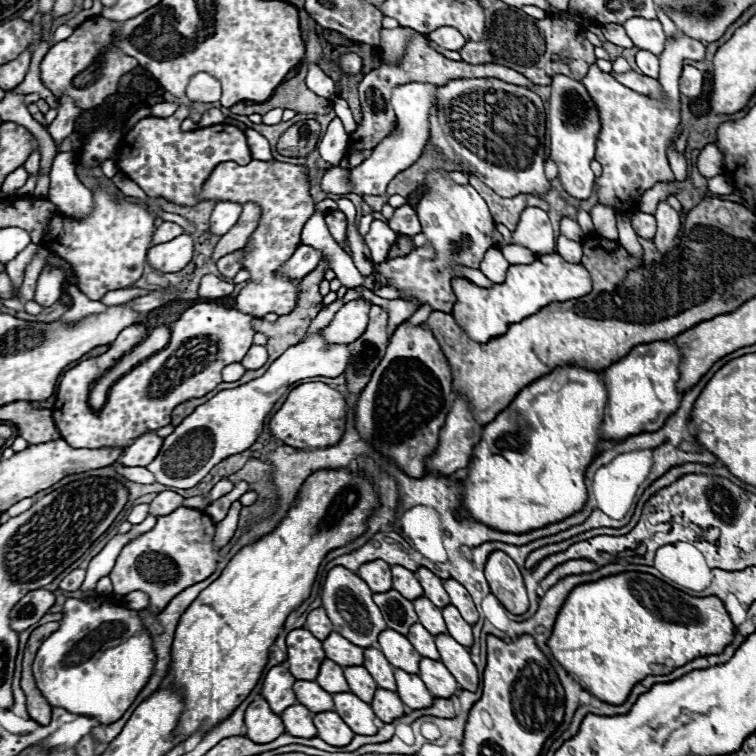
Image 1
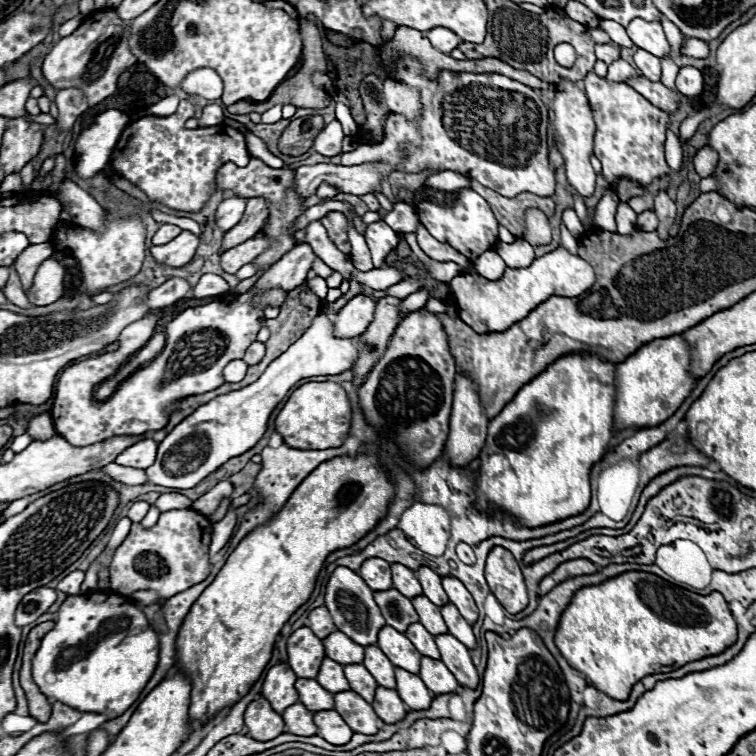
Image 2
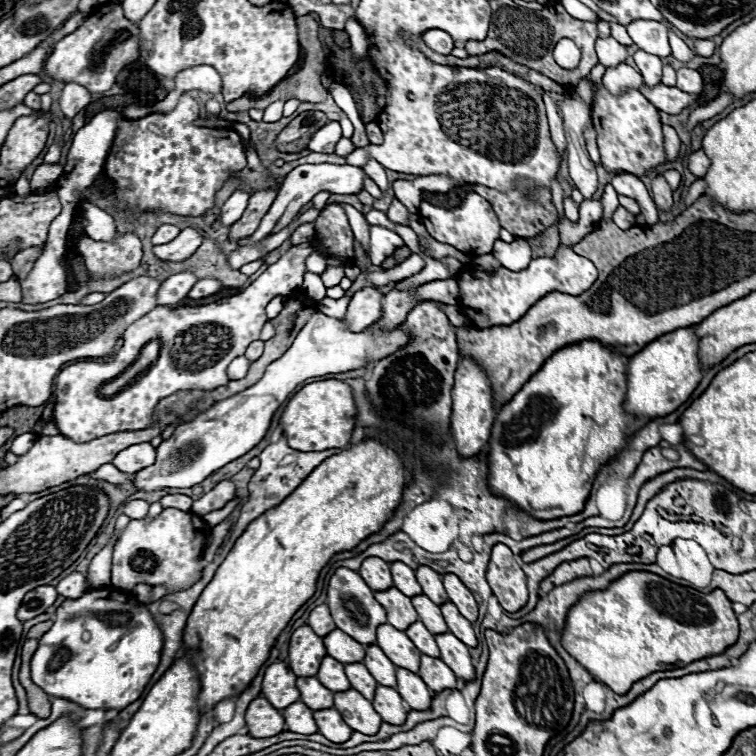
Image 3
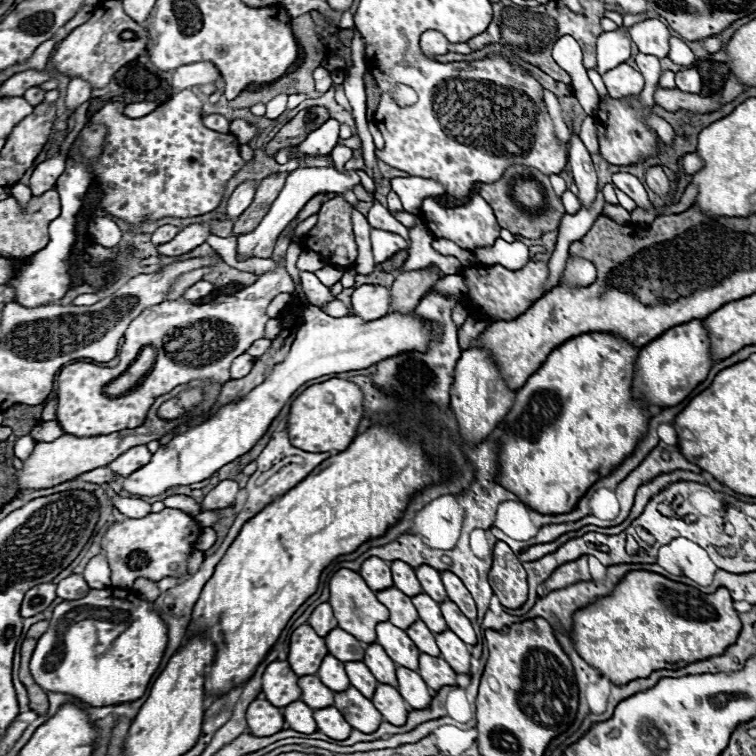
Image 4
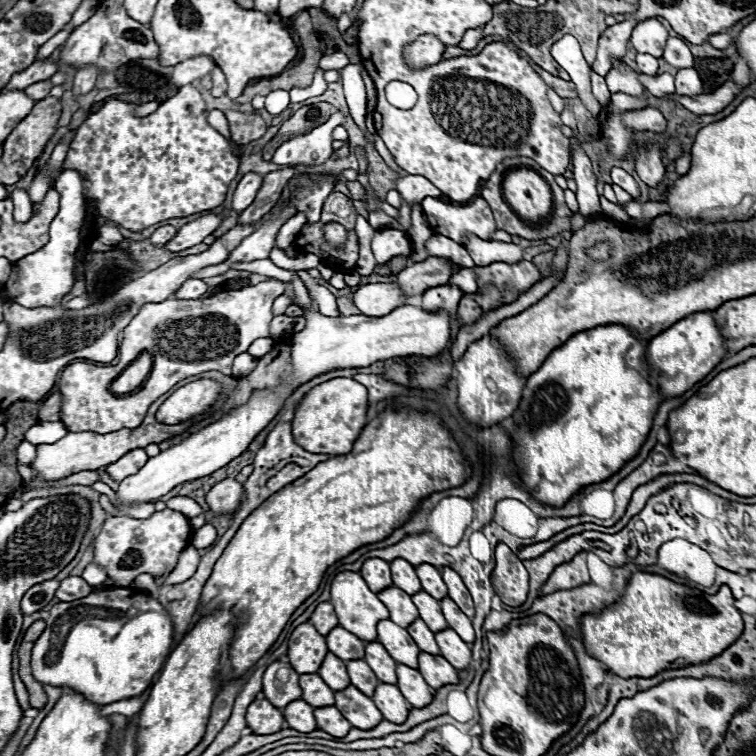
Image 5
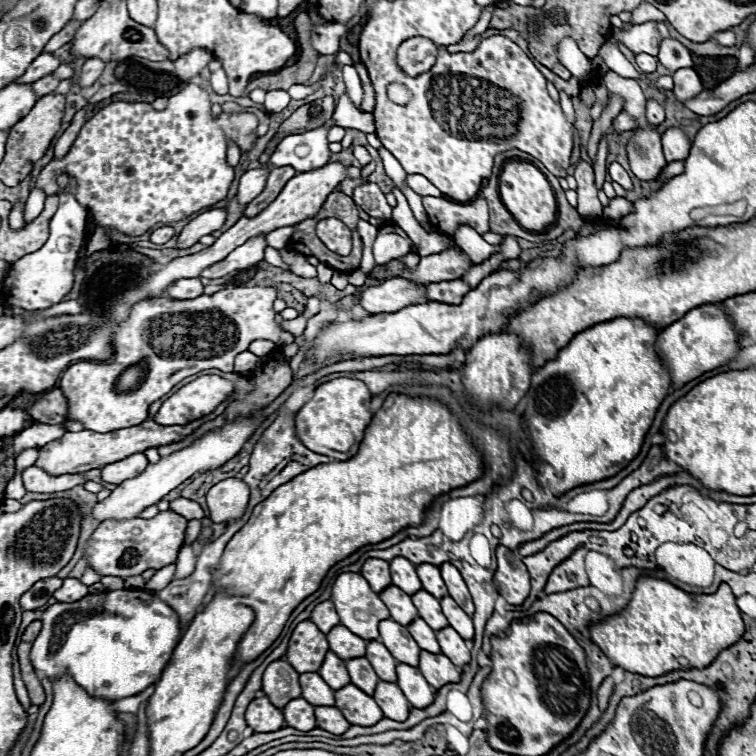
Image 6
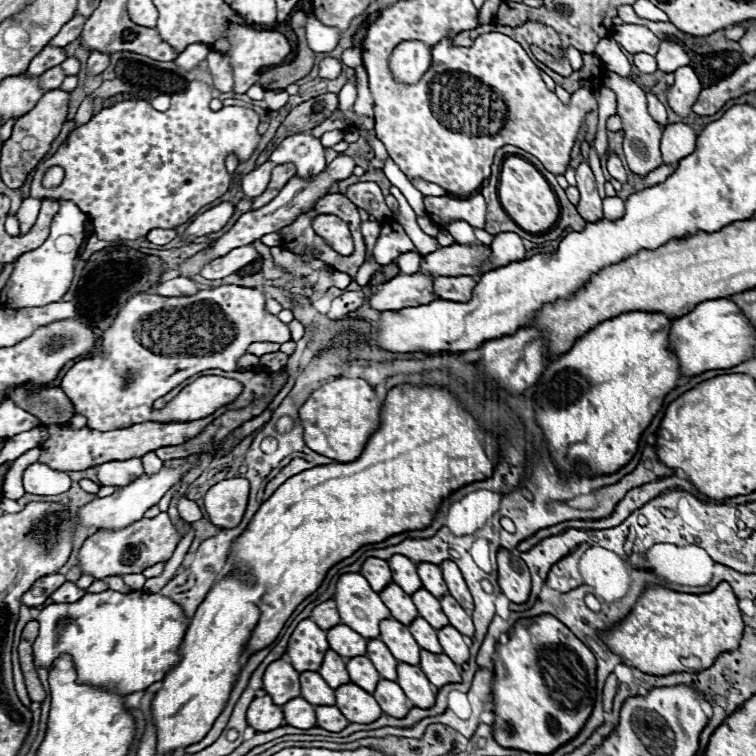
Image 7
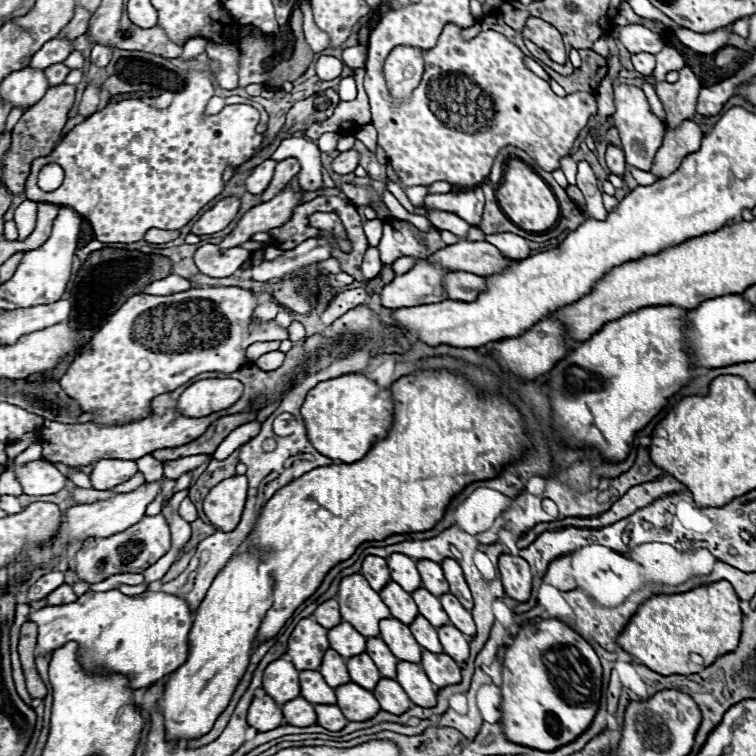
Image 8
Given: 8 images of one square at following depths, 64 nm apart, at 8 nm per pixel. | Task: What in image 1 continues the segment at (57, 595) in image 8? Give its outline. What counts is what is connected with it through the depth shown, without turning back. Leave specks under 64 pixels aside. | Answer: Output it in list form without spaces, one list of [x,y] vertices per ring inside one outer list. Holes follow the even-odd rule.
[[[76,568],[72,570],[62,582],[60,582],[60,588],[66,590],[66,592],[74,592],[74,590],[80,590],[82,582],[84,582],[84,576],[86,576],[86,570],[82,568]]]

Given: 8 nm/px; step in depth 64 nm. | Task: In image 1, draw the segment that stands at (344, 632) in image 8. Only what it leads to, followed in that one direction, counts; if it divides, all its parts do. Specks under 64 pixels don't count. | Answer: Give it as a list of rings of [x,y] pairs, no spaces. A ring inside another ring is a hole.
[[[332,632],[324,642],[324,650],[326,650],[326,658],[334,660],[336,664],[342,664],[342,668],[346,668],[346,664],[362,664],[364,656],[362,656],[362,648],[348,642],[344,636]]]

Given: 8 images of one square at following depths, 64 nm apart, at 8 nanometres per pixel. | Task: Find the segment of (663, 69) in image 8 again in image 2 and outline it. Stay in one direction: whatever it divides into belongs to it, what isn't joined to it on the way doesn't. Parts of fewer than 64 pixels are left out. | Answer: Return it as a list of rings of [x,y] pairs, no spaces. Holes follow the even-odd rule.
[[[662,16],[662,26],[664,26],[664,32],[666,32],[666,38],[668,38],[668,42],[670,42],[670,46],[674,48],[674,52],[680,52],[680,48],[682,48],[682,42],[684,42],[684,36],[682,36],[682,32],[674,26],[674,24],[670,24],[670,20],[666,20],[664,16]]]

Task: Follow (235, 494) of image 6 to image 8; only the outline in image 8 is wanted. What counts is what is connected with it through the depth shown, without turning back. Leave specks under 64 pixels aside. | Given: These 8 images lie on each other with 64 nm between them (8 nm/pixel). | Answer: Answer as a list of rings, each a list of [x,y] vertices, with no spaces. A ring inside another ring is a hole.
[[[232,476],[216,484],[204,498],[204,514],[210,522],[224,532],[238,526],[242,516],[242,508],[246,504],[248,492],[248,478],[246,476]]]

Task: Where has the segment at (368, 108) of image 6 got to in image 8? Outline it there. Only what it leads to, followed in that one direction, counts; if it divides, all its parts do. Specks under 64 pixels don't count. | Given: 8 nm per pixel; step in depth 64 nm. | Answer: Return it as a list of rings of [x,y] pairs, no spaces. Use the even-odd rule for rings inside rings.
[[[364,68],[354,70],[354,78],[358,84],[358,98],[352,102],[340,102],[334,110],[334,114],[324,120],[316,122],[306,130],[306,136],[312,140],[318,140],[324,132],[350,132],[364,124],[370,124],[370,104],[364,90]]]

